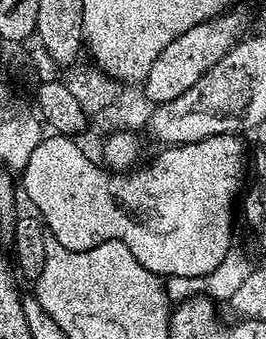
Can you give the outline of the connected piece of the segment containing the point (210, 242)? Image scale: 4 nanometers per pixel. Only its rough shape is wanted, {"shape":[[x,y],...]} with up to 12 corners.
{"shape":[[238,134],[110,172],[42,136],[20,174],[72,253],[122,241],[162,279],[234,244]]}

